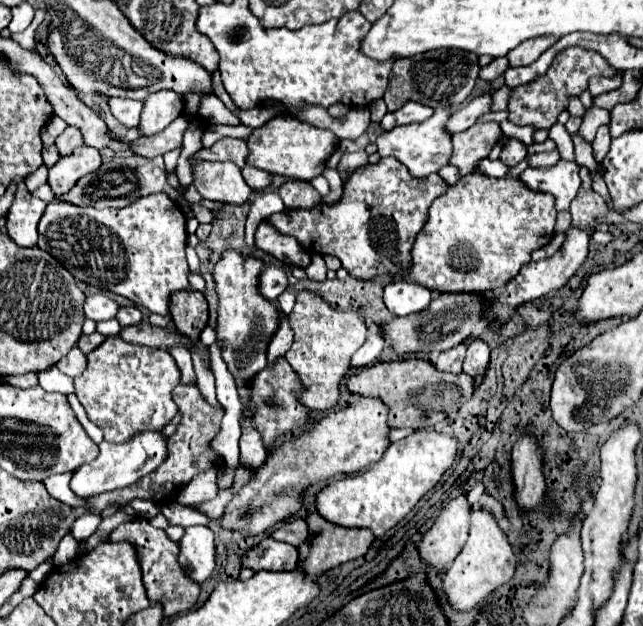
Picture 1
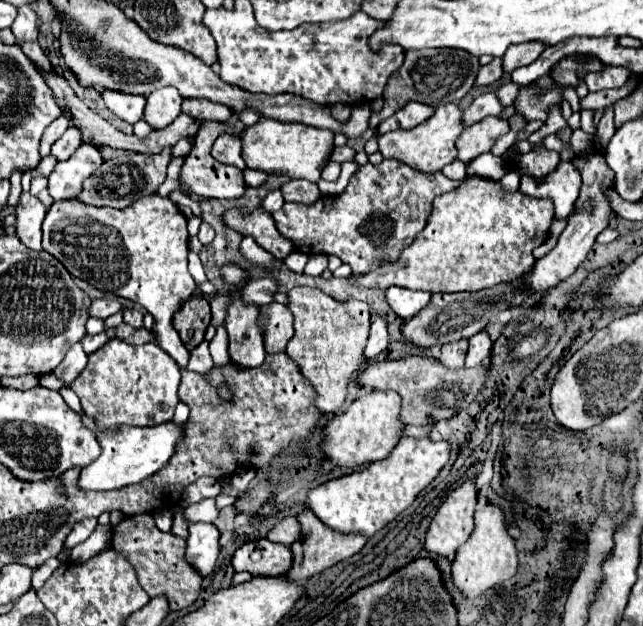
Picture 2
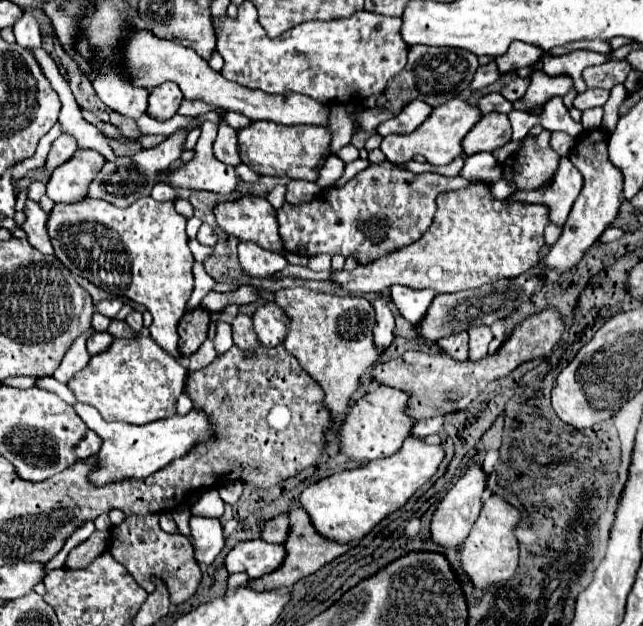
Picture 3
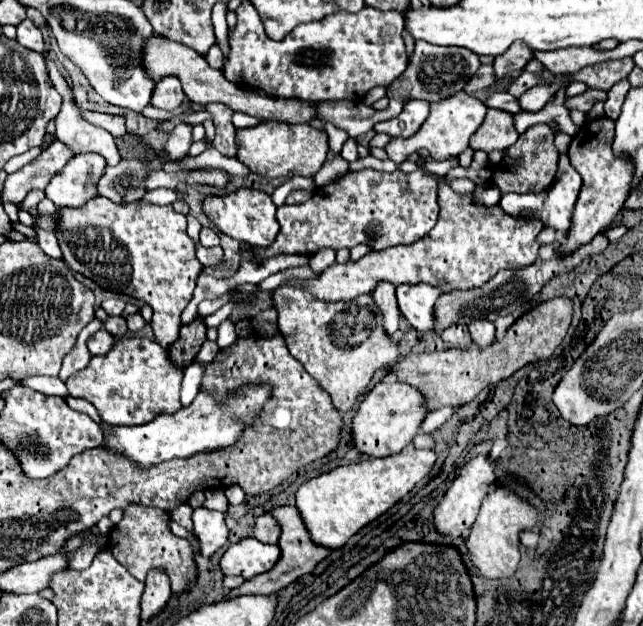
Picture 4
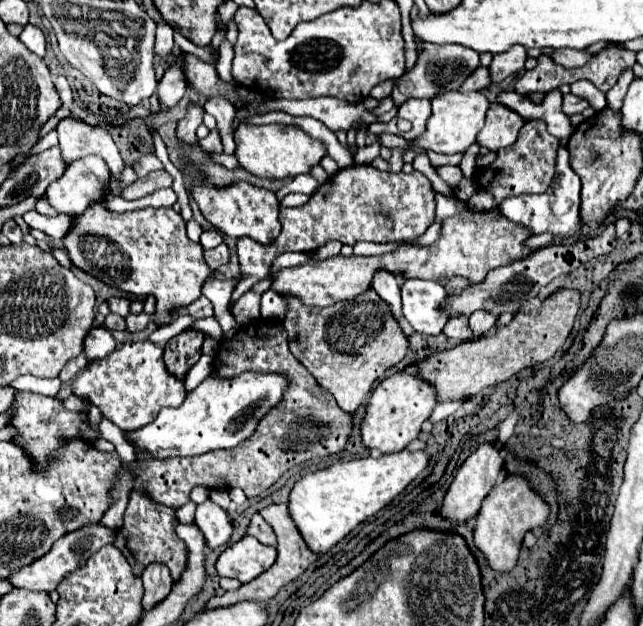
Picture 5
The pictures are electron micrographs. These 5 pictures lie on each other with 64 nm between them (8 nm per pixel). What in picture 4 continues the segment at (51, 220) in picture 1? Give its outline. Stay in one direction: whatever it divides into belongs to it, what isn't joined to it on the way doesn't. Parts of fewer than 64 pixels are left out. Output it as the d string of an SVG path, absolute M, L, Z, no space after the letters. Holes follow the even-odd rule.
M96 196L92 200L88 200L88 204L84 204L84 208L60 208L56 212L56 238L58 238L58 244L60 244L60 250L62 250L62 260L70 266L72 272L78 272L90 280L94 280L100 288L104 290L110 290L110 292L118 292L118 294L126 294L126 296L134 296L142 302L146 302L154 316L152 316L152 330L154 330L154 338L156 342L162 346L162 348L170 348L170 344L178 338L178 328L180 328L180 314L182 310L186 308L186 304L190 302L192 298L192 292L194 292L194 286L196 286L196 276L202 272L202 264L196 260L196 250L194 250L194 242L188 238L186 234L186 216L184 214L178 214L174 212L174 208L170 204L166 206L156 206L156 204L148 204L148 202L132 202L132 204L126 204L126 206L118 206L114 204L112 200L108 198L102 198L102 196Z

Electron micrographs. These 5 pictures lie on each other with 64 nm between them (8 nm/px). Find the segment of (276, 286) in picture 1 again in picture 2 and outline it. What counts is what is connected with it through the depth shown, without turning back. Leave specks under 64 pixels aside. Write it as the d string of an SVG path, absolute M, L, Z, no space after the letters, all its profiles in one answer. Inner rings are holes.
M262 276L256 280L250 280L244 288L242 288L242 296L246 302L254 302L254 304L272 304L274 302L274 294L278 292L278 280L274 276Z

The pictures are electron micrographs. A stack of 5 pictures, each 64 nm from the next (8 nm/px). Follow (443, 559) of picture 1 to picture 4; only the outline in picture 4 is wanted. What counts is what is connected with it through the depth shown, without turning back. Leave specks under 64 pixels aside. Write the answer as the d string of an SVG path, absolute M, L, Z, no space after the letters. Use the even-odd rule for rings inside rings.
M476 456L474 460L466 462L464 468L460 470L458 478L452 482L452 486L448 488L448 492L444 494L444 498L440 500L440 504L434 510L434 526L442 536L450 536L450 538L458 538L458 536L466 536L470 526L474 524L478 510L480 510L480 502L484 500L484 496L488 494L488 490L492 488L496 476L494 476L494 462L488 460L488 456Z

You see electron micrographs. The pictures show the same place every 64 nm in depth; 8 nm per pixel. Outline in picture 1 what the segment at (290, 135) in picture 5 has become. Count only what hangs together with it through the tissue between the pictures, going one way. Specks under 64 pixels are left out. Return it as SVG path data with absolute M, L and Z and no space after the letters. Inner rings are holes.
M276 116L250 134L248 148L250 148L250 156L246 160L248 164L264 168L270 174L282 174L288 178L310 182L312 178L322 174L326 160L338 148L338 138L330 130L316 128L298 118Z

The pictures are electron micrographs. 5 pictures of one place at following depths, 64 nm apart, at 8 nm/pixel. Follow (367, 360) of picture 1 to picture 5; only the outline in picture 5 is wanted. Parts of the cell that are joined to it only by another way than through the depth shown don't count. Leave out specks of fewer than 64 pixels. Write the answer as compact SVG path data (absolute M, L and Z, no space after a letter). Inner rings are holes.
M378 270L374 276L374 282L372 282L372 288L380 296L380 300L384 300L392 308L392 316L396 316L396 322L400 322L402 306L400 306L400 284L398 284L398 280L390 272Z

